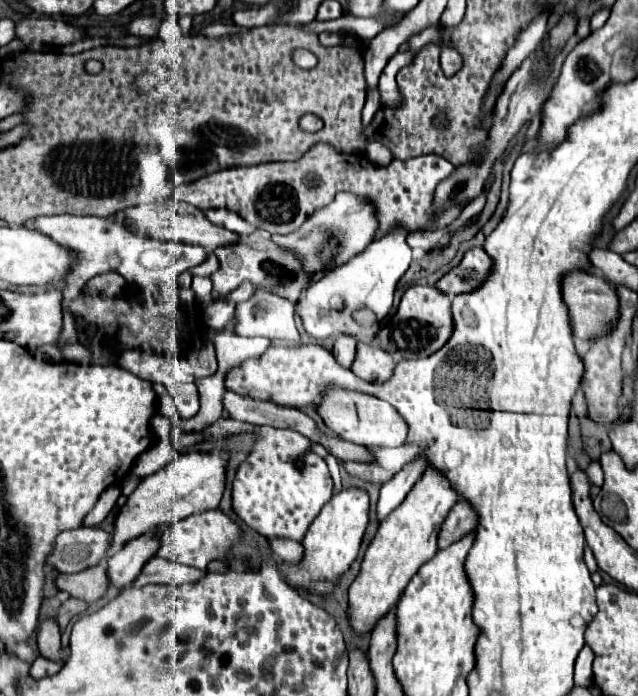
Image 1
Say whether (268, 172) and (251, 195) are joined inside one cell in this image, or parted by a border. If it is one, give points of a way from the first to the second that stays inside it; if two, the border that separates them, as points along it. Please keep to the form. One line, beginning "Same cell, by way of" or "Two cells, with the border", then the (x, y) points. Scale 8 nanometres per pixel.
Same cell, by way of (251, 187)

